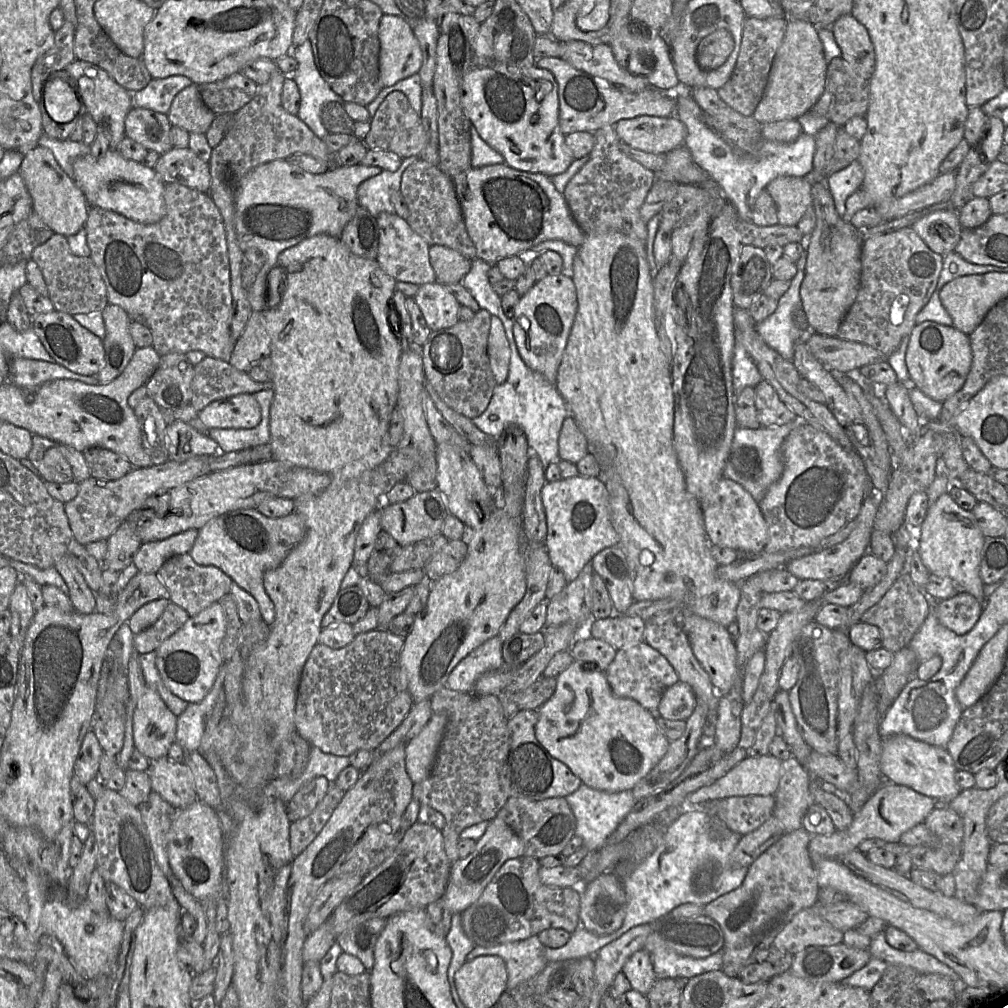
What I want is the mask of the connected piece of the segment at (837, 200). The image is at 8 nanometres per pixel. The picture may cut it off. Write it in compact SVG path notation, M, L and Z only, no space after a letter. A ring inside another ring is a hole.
M857 159L844 169L835 172L828 179L828 187L831 192L837 214L841 218L843 218L846 212L845 203L847 198L861 188L863 178L863 167Z

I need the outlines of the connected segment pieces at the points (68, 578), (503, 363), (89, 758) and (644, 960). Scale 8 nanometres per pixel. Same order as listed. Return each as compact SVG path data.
M63 556L56 561L53 568L67 584L69 598L75 611L81 614L96 612L96 593L89 588L74 560L69 556Z
M491 316L487 353L490 367L497 385L505 382L509 373L511 349L502 321Z
M90 730L82 742L79 754L74 765L74 775L87 784L98 778L100 759L103 749L96 734Z
M645 948L635 952L622 968L622 973L630 981L632 990L647 995L658 979L650 954Z

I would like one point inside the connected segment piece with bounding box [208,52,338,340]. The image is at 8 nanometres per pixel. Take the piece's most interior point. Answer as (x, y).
(262, 131)

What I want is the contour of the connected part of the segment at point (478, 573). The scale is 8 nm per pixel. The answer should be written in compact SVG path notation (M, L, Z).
M502 486L493 492L493 500L497 511L486 517L480 527L464 525L461 540L467 545L465 559L454 572L432 583L426 606L415 617L413 629L404 640L400 663L415 703L431 698L446 685L450 673L462 659L498 635L510 612L525 595L525 568L521 554L522 520L513 518L506 512Z

